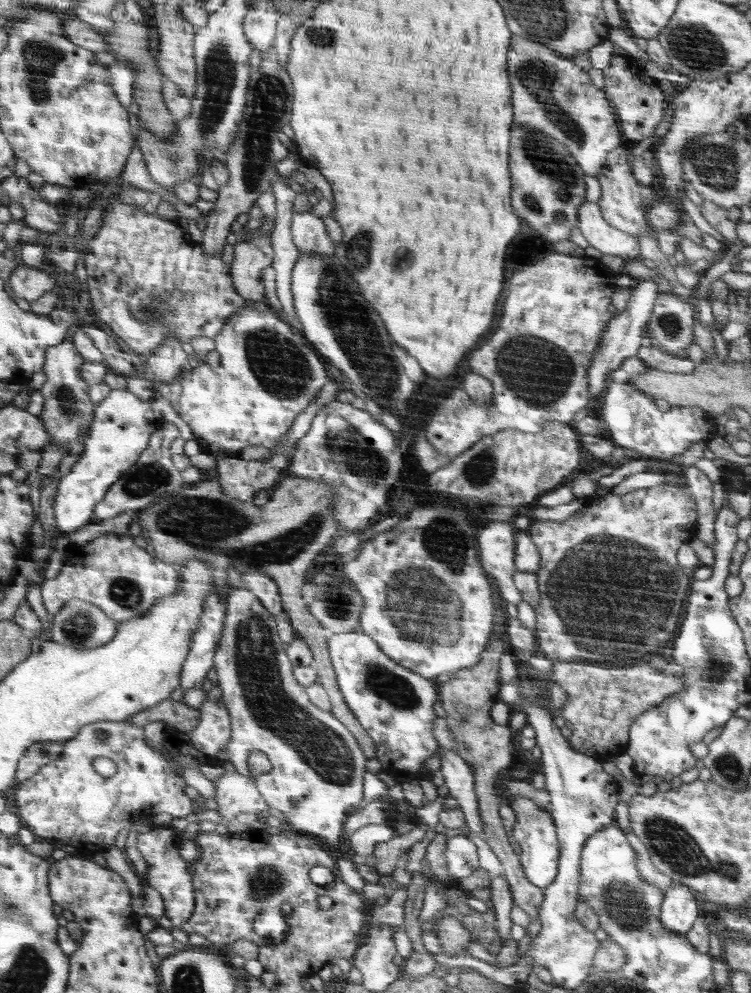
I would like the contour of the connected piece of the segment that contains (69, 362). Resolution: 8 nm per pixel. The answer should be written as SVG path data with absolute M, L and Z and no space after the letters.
M74 336L66 337L64 343L48 350L44 372L47 382L41 389L46 397L46 408L40 417L46 423L48 433L54 437L54 445L70 446L70 454L79 453L80 459L87 449L88 438L92 433L92 425L96 418L97 406L90 400L90 383L82 375L86 357L78 351L74 344Z

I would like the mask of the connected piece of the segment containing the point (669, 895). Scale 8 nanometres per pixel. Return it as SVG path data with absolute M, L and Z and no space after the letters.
M672 882L661 904L661 922L668 932L685 936L693 928L694 922L702 914L697 908L698 898L688 886Z

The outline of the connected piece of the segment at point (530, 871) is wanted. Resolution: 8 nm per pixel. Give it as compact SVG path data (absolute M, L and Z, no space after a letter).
M521 795L511 796L509 805L516 815L512 836L522 850L522 866L530 882L544 890L557 878L560 868L561 849L557 839L557 826L554 823L550 810L538 807L530 798Z

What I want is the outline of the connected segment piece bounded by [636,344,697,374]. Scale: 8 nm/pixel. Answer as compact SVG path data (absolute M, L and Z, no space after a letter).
M653 344L651 346L642 346L642 354L636 354L648 368L658 369L664 372L681 372L690 374L696 368L696 363L685 355L675 356L663 348Z

